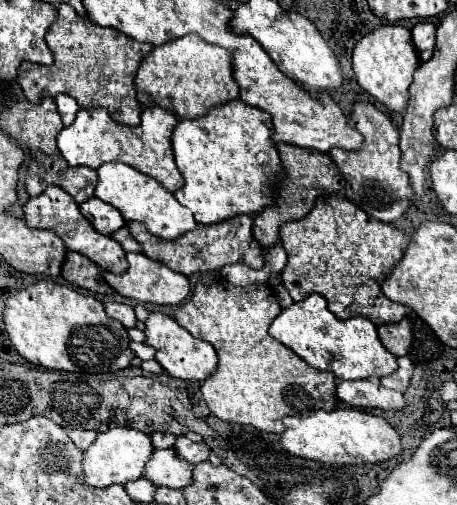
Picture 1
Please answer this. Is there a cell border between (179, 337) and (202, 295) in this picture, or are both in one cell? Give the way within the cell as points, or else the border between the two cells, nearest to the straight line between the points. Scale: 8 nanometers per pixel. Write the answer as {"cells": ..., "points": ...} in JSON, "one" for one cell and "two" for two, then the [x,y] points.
{"cells":"two","points":[[174,317],[177,324],[183,326],[193,336],[212,344],[217,353],[217,369],[200,383]]}

